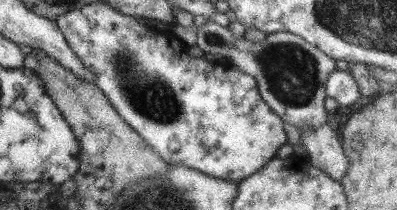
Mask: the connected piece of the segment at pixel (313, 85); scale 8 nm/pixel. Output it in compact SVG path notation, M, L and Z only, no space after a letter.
M207 22L198 27L196 45L204 53L229 58L231 66L254 78L261 100L284 123L287 122L300 131L319 128L325 124L327 112L323 108L323 99L326 97L324 84L327 75L335 69L335 60L325 56L300 36L274 32L266 34L265 39L260 42L251 42L243 36L234 37L229 27Z

